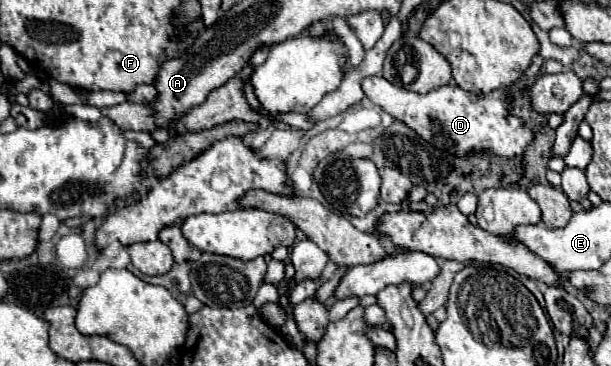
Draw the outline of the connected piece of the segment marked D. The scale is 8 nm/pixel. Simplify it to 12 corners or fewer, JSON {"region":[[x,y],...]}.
{"region":[[363,79],[373,103],[455,155],[521,155],[533,139],[507,119],[509,89],[427,95]]}

